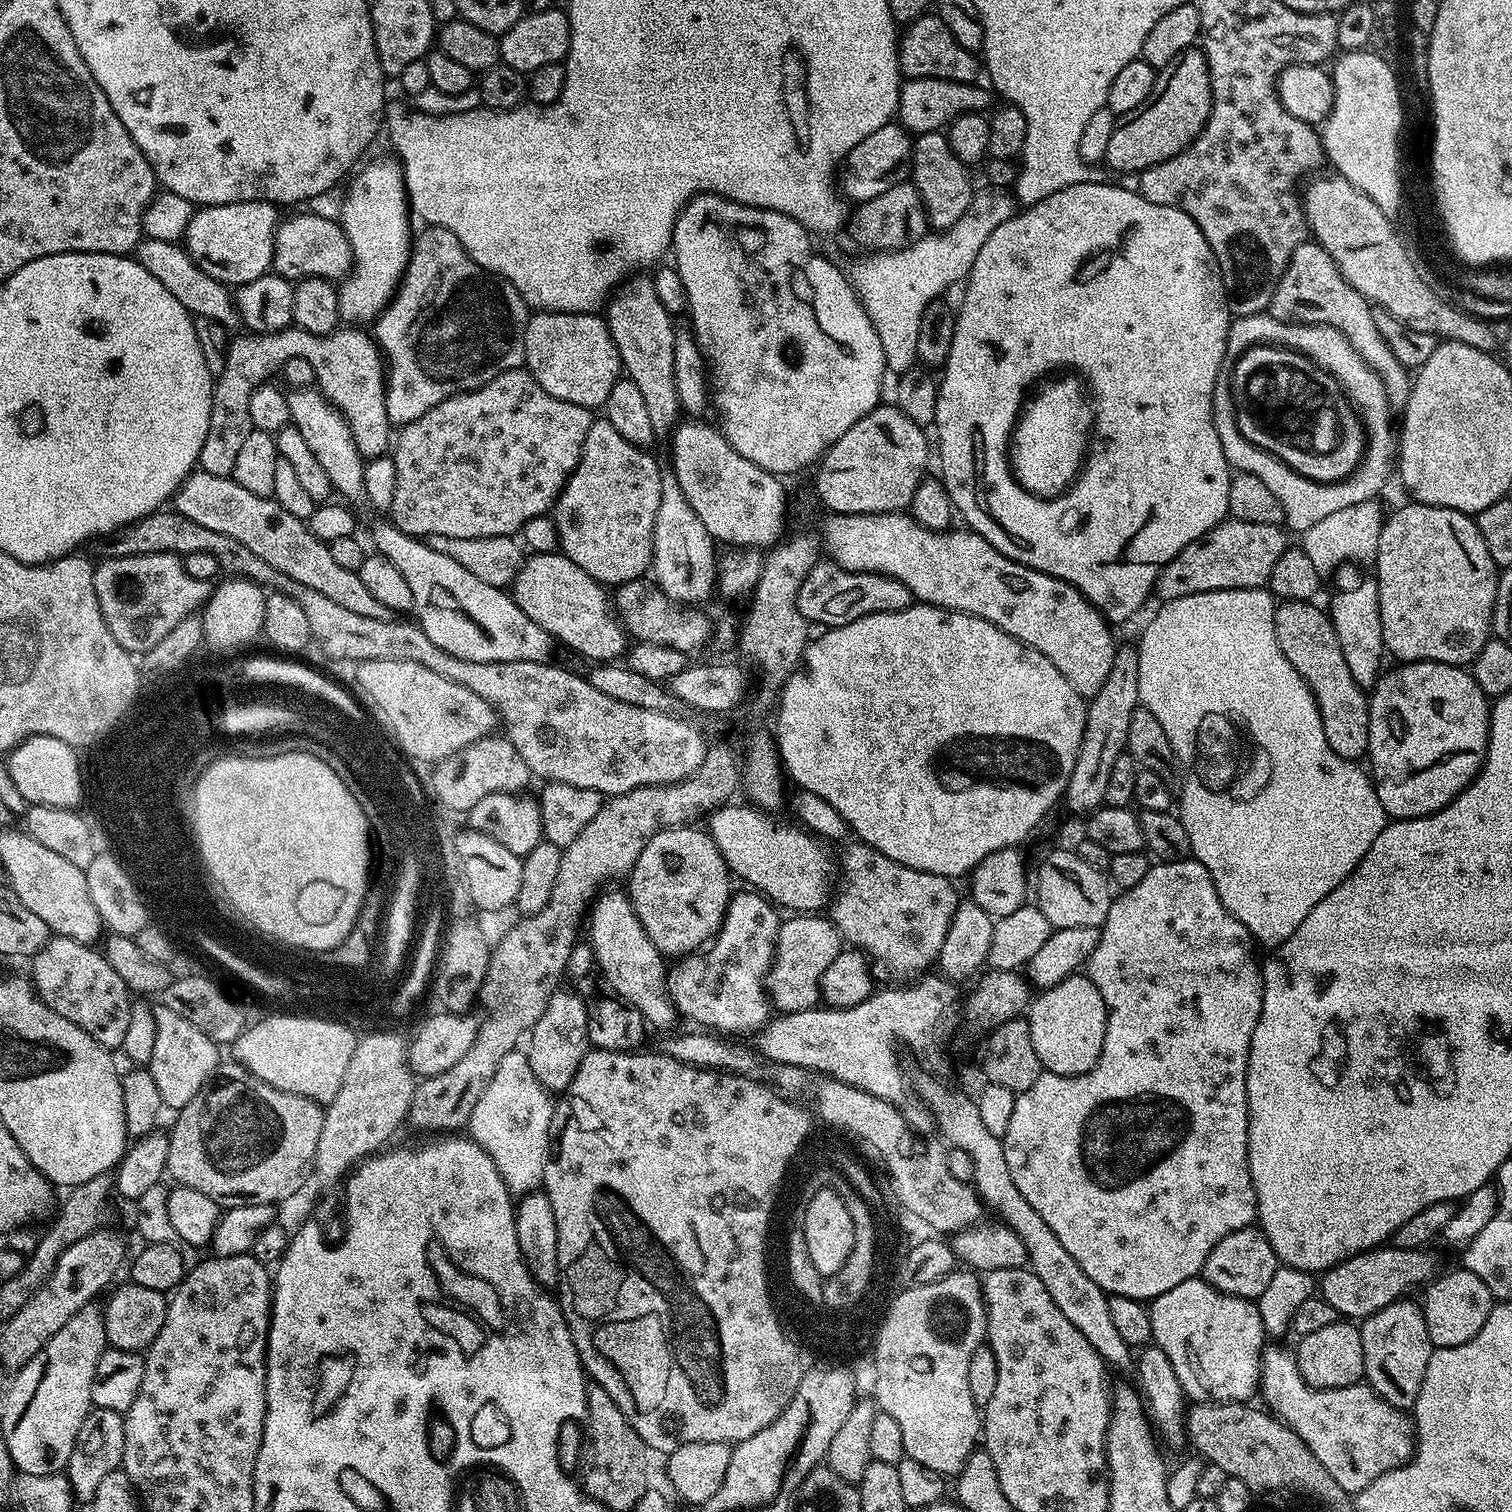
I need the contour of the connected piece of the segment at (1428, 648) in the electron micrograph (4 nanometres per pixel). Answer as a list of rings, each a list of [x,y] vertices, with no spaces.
[[[1408,502],[1405,508],[1398,509],[1392,517],[1389,515],[1385,519],[1378,538],[1378,546],[1374,553],[1375,560],[1374,579],[1378,590],[1381,638],[1384,640],[1385,653],[1389,657],[1393,656],[1396,662],[1429,660],[1430,662],[1442,662],[1443,664],[1455,664],[1457,666],[1471,665],[1473,658],[1478,654],[1478,650],[1482,650],[1482,646],[1486,646],[1486,642],[1492,636],[1492,611],[1494,610],[1496,581],[1498,579],[1498,569],[1495,562],[1490,558],[1490,550],[1486,550],[1486,542],[1478,530],[1475,519],[1466,512]]]

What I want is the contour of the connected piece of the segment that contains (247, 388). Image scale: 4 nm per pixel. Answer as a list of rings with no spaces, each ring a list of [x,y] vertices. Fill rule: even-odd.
[[[289,326],[277,332],[257,332],[255,334],[243,334],[231,341],[228,346],[228,364],[224,373],[215,377],[212,390],[212,409],[210,410],[210,430],[206,434],[206,442],[202,444],[198,461],[199,471],[215,476],[231,477],[234,470],[234,461],[246,443],[246,434],[253,431],[252,423],[248,417],[248,399],[258,385],[273,379],[272,375],[279,373],[290,358],[306,358],[310,366],[314,366],[316,384],[328,401],[342,413],[354,434],[354,440],[365,458],[383,456],[389,451],[394,440],[394,425],[386,410],[386,360],[371,335],[363,332],[360,326],[341,326],[336,331],[319,336],[310,334],[310,330]]]

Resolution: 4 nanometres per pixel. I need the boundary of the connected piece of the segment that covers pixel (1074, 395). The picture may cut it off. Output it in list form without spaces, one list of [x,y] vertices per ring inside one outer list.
[[[1049,379],[1043,385],[1045,388],[1032,401],[1027,401],[1028,409],[1026,404],[1015,425],[1010,440],[1010,468],[1019,487],[1033,496],[1059,496],[1076,479],[1083,465],[1089,443],[1090,416],[1086,411],[1085,389],[1079,379],[1072,379]]]

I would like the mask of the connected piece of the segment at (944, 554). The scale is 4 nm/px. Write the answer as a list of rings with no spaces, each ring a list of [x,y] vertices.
[[[907,511],[832,514],[827,518],[822,527],[822,544],[841,568],[893,576],[909,588],[917,601],[977,616],[1015,638],[1037,657],[1045,656],[1078,695],[1091,698],[1102,690],[1117,645],[1112,644],[1112,632],[1100,617],[1101,609],[1065,580],[1015,564],[967,527],[960,526],[957,532],[932,531]]]

